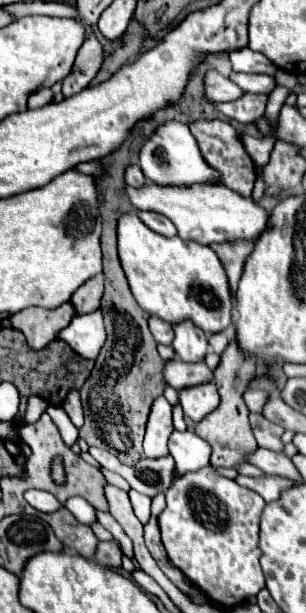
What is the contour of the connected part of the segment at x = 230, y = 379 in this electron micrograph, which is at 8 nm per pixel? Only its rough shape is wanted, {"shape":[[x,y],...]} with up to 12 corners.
{"shape":[[231,339],[213,371],[221,403],[195,433],[213,467],[257,449],[243,397],[255,357]]}

